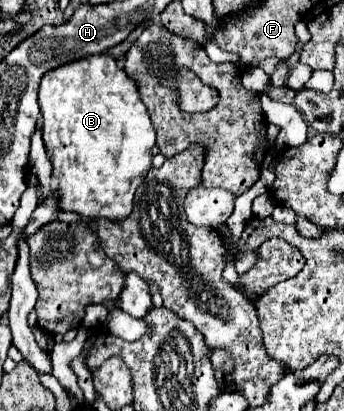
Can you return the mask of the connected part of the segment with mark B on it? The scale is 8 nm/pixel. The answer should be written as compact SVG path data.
M93 55L79 63L57 67L41 79L39 105L43 113L43 141L53 163L53 177L59 179L55 193L59 195L59 209L77 213L87 219L123 221L133 209L135 189L143 183L151 169L151 149L155 145L155 129L147 115L135 81L117 67L109 55Z

